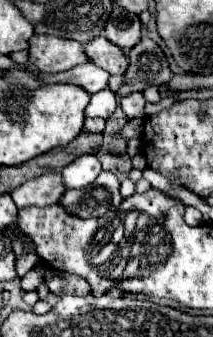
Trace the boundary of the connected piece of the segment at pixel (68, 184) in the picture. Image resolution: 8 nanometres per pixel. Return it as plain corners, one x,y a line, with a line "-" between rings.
94,154
80,156
80,158
76,158
72,164
68,164
68,166
62,170
64,188
66,188
66,190
84,188
84,186
92,184
100,172
102,172
102,168
100,168
98,156
94,156

